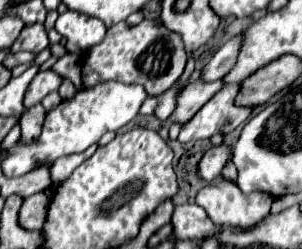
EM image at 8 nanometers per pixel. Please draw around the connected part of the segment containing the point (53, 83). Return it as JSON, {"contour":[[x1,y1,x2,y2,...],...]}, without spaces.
{"contour":[[46,70,46,72,38,72,34,76,34,80,28,84,26,88,26,94,24,94,24,106,26,108,32,108,34,104,38,104,46,94,54,92,60,88,60,82,62,78,58,74,54,74,52,70]]}

